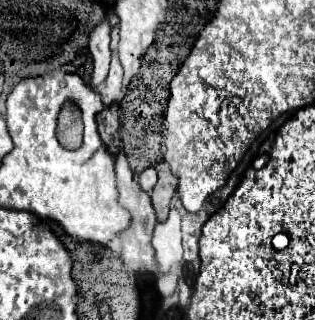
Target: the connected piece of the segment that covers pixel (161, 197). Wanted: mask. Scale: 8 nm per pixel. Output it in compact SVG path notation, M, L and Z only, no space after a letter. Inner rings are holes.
M161 170L159 172L159 180L157 186L151 192L151 200L153 200L153 208L157 212L157 220L165 222L167 214L169 214L169 204L171 198L175 196L175 188L177 188L177 176L171 174L169 170Z

